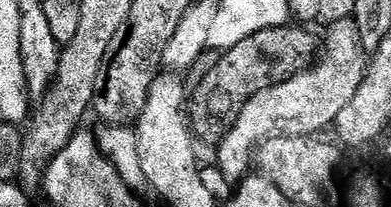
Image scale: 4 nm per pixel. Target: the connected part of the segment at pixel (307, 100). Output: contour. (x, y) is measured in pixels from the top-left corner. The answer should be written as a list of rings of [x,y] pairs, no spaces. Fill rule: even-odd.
[[[356,20],[339,21],[328,26],[324,33],[326,43],[341,49],[341,53],[327,58],[322,65],[314,64],[283,83],[259,91],[259,95],[245,104],[237,122],[216,146],[215,164],[232,183],[240,182],[250,172],[249,160],[252,157],[254,160],[261,146],[272,137],[311,137],[320,134],[320,129],[328,125],[330,128],[336,122],[339,111],[347,107],[359,89],[359,83],[365,78],[367,54],[361,46]]]

